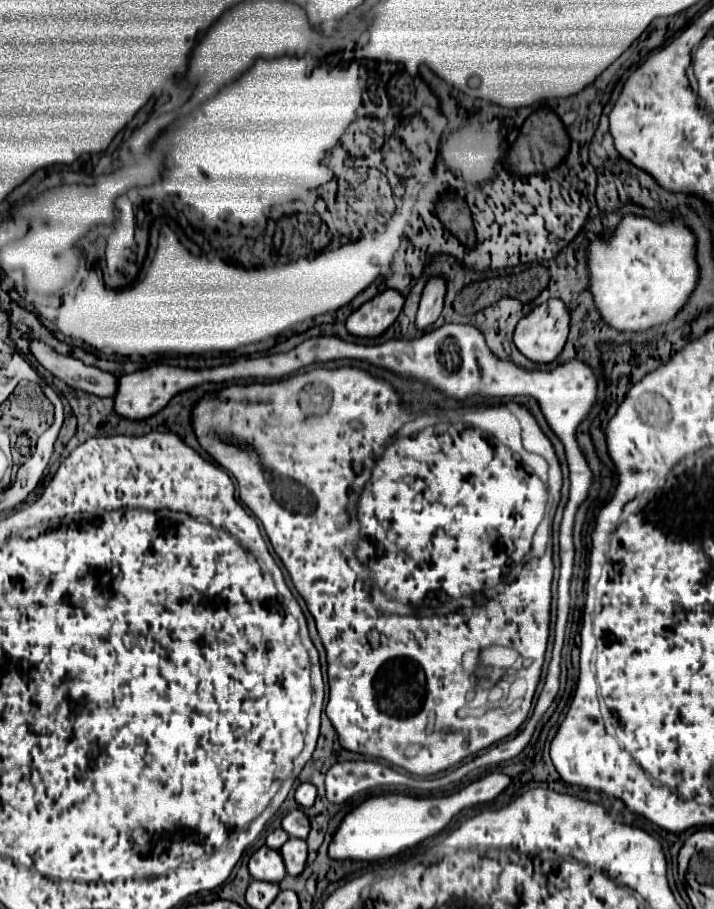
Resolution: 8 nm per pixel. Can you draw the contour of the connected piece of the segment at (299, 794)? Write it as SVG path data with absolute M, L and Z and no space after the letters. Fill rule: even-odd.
M305 781L305 783L299 783L297 791L295 791L295 799L299 805L303 807L311 807L315 803L315 797L317 797L317 789L313 783Z

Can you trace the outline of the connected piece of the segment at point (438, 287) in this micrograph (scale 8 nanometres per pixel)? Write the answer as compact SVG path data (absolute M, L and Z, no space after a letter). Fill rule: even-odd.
M441 275L431 277L423 289L421 303L419 303L419 313L417 313L419 329L427 329L431 323L437 321L437 317L443 309L443 303L445 303L445 295L447 295L445 277L441 277Z

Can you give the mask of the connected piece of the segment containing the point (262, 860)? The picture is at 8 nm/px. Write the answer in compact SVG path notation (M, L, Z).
M261 847L249 859L249 873L253 879L279 883L287 871L285 871L285 863L283 863L283 857L279 851L269 849L269 847Z

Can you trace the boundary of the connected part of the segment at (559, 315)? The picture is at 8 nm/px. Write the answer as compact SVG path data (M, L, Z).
M549 299L537 307L533 307L527 315L521 317L521 321L515 327L513 341L517 349L537 363L551 363L563 349L569 333L569 311L561 299Z

